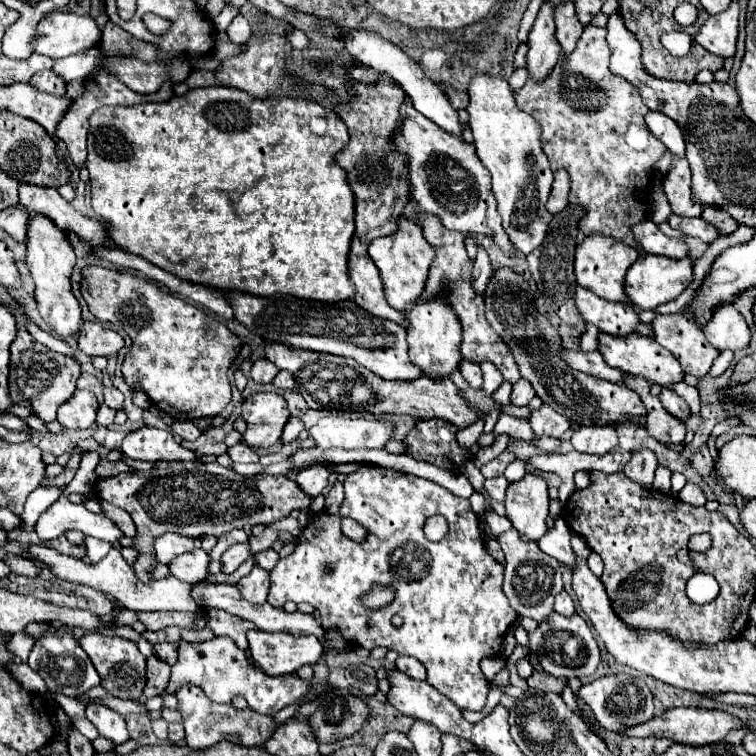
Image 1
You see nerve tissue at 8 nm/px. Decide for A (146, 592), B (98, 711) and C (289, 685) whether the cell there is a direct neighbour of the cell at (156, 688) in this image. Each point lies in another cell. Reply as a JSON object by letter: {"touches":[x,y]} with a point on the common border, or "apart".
{"A":"apart","B":"apart","C":{"touches":[169,676]}}

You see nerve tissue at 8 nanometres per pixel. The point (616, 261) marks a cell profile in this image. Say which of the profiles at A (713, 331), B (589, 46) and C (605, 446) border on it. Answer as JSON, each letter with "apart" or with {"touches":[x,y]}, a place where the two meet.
{"A":"apart","B":{"touches":[615,239]},"C":"apart"}

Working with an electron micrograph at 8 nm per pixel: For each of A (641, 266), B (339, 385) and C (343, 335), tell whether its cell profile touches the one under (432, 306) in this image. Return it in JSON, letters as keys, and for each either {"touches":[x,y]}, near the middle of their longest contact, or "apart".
{"A":"apart","B":{"touches":[434,377]},"C":{"touches":[408,352]}}

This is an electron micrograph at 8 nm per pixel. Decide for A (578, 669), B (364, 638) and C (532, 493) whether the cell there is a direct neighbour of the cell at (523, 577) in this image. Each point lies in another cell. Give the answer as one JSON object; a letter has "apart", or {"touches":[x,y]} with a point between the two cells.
{"A":{"touches":[545,618]},"B":{"touches":[505,594]},"C":{"touches":[521,536]}}

